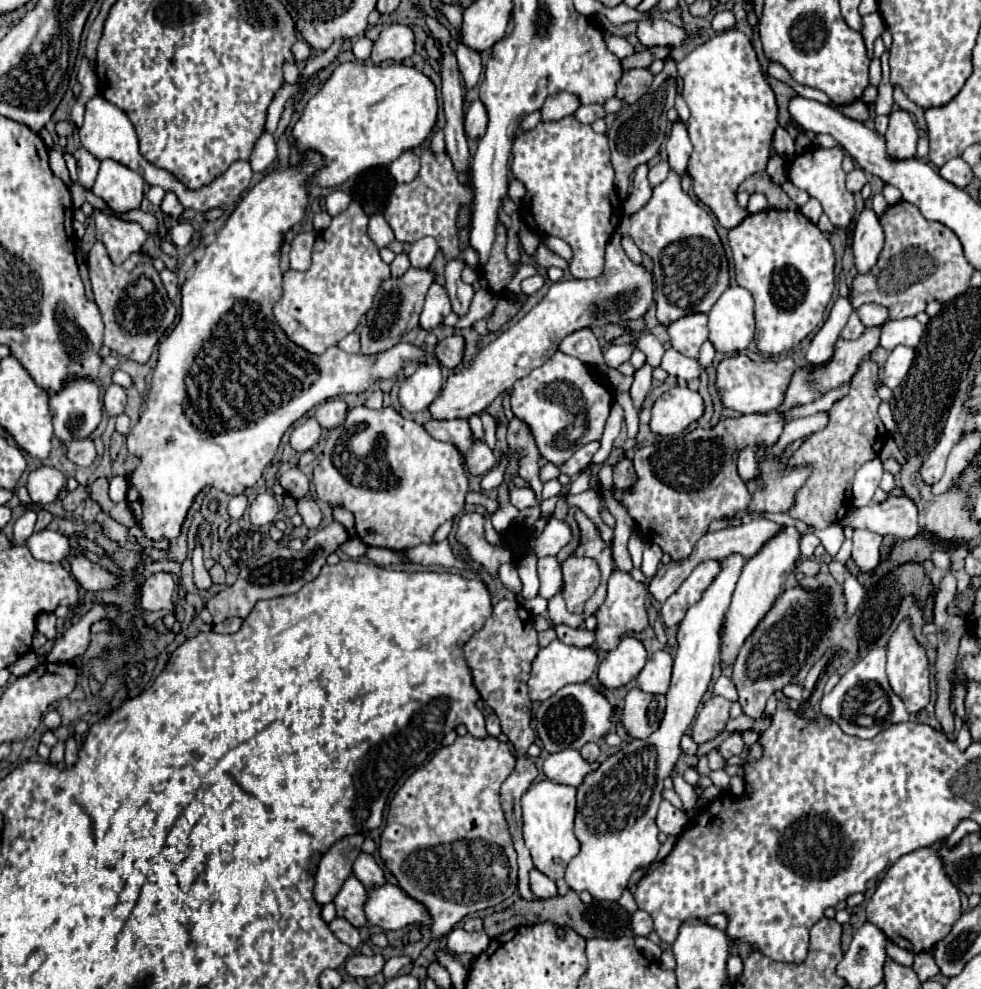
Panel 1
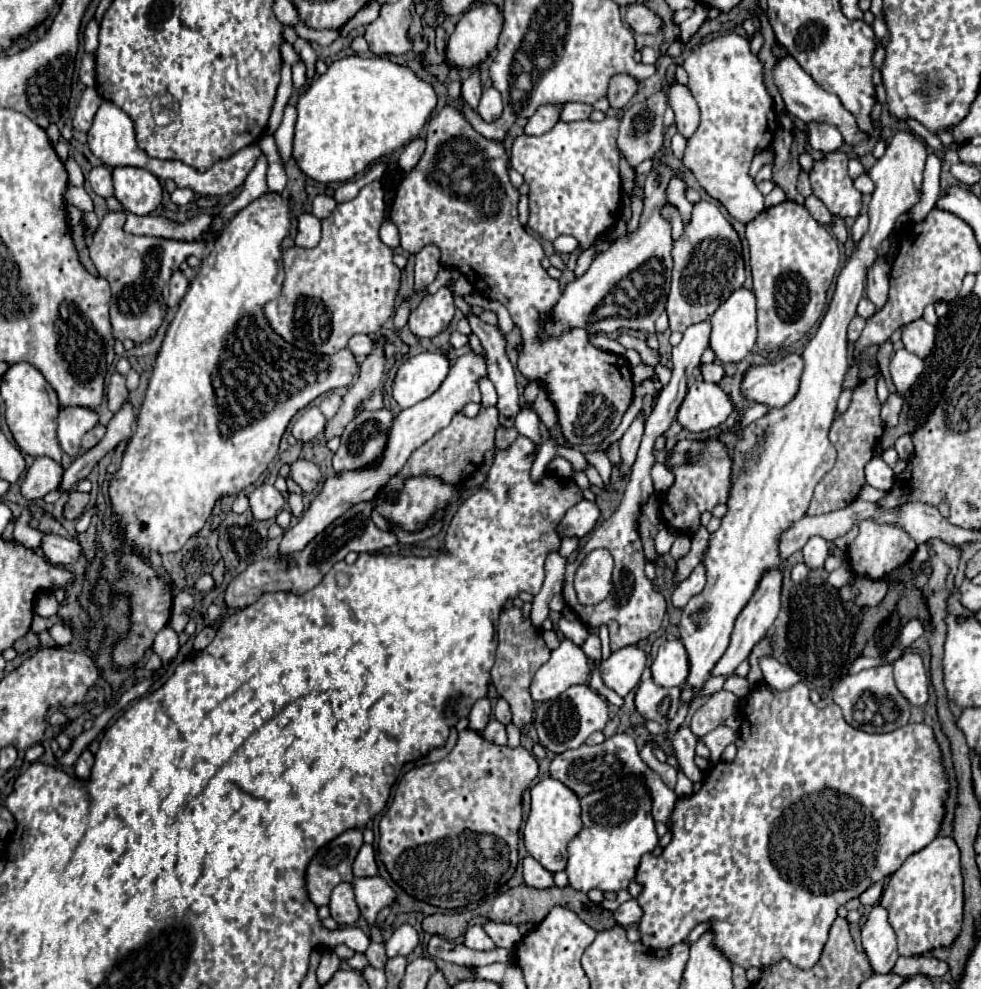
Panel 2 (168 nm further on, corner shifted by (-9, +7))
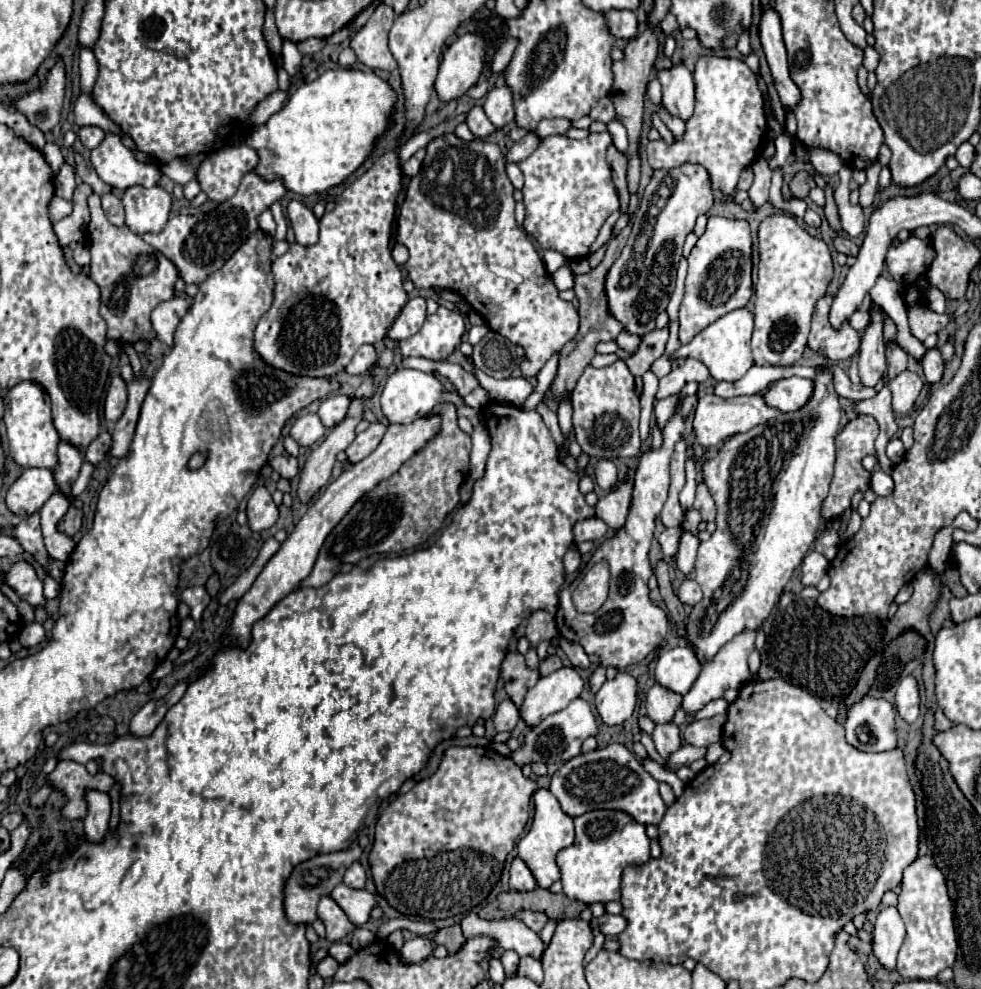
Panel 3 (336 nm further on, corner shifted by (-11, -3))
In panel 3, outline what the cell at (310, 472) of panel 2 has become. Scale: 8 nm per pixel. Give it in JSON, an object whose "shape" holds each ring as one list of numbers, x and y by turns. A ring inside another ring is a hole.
{"shape":[[289,455,275,457,275,459,271,461,271,467,273,467,281,477,285,477,287,481,291,481,293,477,297,477,297,475,299,475,297,459,295,459,295,457,289,457]]}

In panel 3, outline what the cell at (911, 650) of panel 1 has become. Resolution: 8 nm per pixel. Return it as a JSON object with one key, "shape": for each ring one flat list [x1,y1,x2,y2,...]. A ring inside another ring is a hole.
{"shape":[[905,675,899,681,899,689,895,695,897,713,907,721,913,723,919,717,919,685,913,675]]}

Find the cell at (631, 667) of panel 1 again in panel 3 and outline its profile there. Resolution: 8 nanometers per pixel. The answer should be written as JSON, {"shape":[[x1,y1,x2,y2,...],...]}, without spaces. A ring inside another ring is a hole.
{"shape":[[619,671,615,679,607,679,597,691,595,707,607,725,619,725,633,715,637,705,637,679]]}

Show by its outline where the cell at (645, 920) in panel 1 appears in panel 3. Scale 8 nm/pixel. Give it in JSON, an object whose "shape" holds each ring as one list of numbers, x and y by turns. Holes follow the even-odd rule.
{"shape":[[603,915,601,919,593,919,591,927,599,927,605,935,619,935,627,927,627,919,623,915]]}

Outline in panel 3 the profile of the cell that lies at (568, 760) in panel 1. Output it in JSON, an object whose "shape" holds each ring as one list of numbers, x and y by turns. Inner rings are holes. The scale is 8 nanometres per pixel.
{"shape":[[611,743,605,749,577,755,563,763,551,777,551,793,559,799,563,811,579,817,593,809,627,811,643,825,659,825,667,805,659,795,659,783,643,769,641,761,621,743]]}

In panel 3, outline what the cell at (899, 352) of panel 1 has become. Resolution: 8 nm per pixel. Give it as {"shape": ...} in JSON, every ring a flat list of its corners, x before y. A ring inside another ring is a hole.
{"shape":[[903,371,891,381,889,387,893,393,893,411,907,415,913,411,915,399,923,387,923,379,913,371]]}

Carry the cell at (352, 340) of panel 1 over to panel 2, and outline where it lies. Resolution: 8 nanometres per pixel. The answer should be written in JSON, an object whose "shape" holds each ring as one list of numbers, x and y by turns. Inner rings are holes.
{"shape":[[355,335,355,337,349,341,349,351,351,351,355,357,367,357,367,355,373,351,373,345,375,345,375,341,373,341,369,335]]}

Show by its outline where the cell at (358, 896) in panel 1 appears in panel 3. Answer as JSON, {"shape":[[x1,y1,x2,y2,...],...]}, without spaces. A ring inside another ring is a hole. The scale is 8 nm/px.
{"shape":[[325,895,319,901,317,915,325,923,325,927,327,927,327,941,331,941,331,943,347,939,353,933,353,929,355,929,355,925,347,919,345,911,329,895]]}

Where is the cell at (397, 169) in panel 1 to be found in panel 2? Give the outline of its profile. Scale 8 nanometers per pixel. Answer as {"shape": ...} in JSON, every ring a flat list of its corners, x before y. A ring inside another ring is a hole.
{"shape":[[413,139,403,147,403,153,399,155,399,167,403,171,413,169,413,165,417,165,417,161,421,159,421,153,425,151,425,141,423,139]]}

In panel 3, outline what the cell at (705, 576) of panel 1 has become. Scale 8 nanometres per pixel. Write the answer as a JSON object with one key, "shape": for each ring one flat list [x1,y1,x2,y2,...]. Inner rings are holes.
{"shape":[[685,579,683,581,683,585,679,587,679,599,681,599,681,603,687,603,687,605,697,605,699,601,701,601,701,587,693,581,693,579]]}

